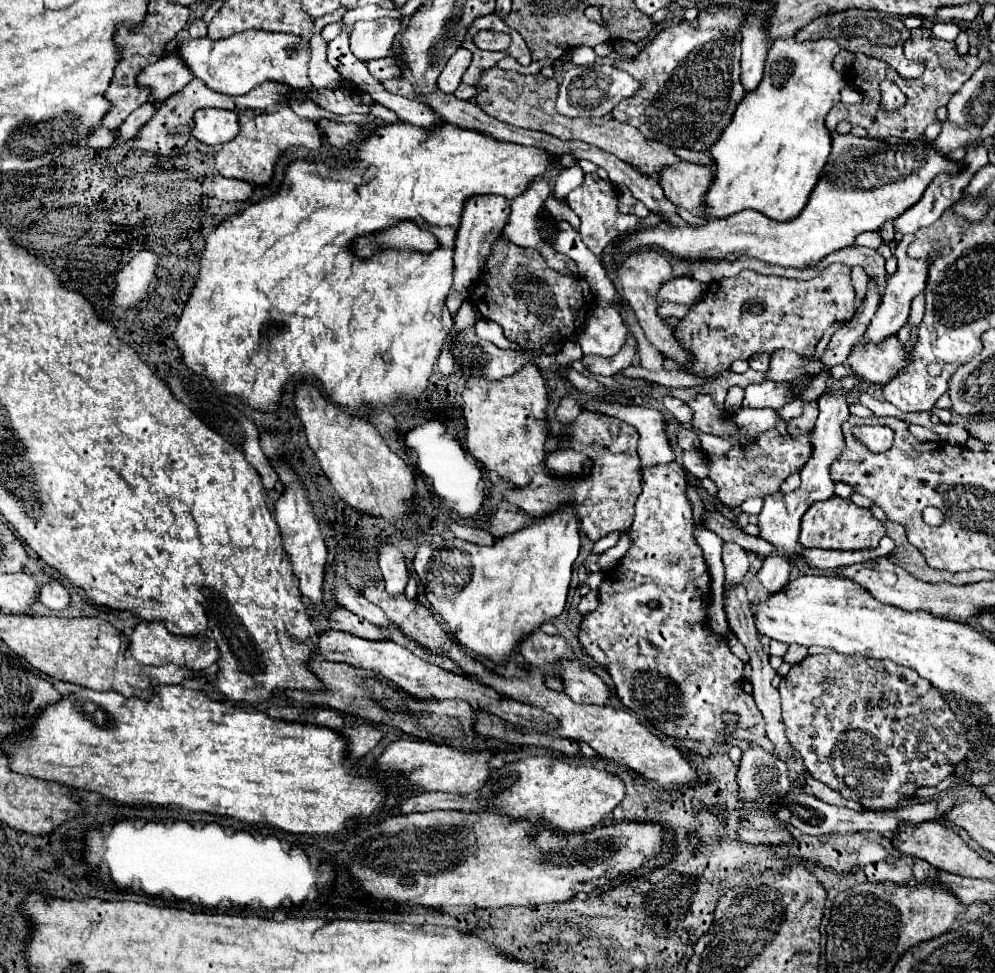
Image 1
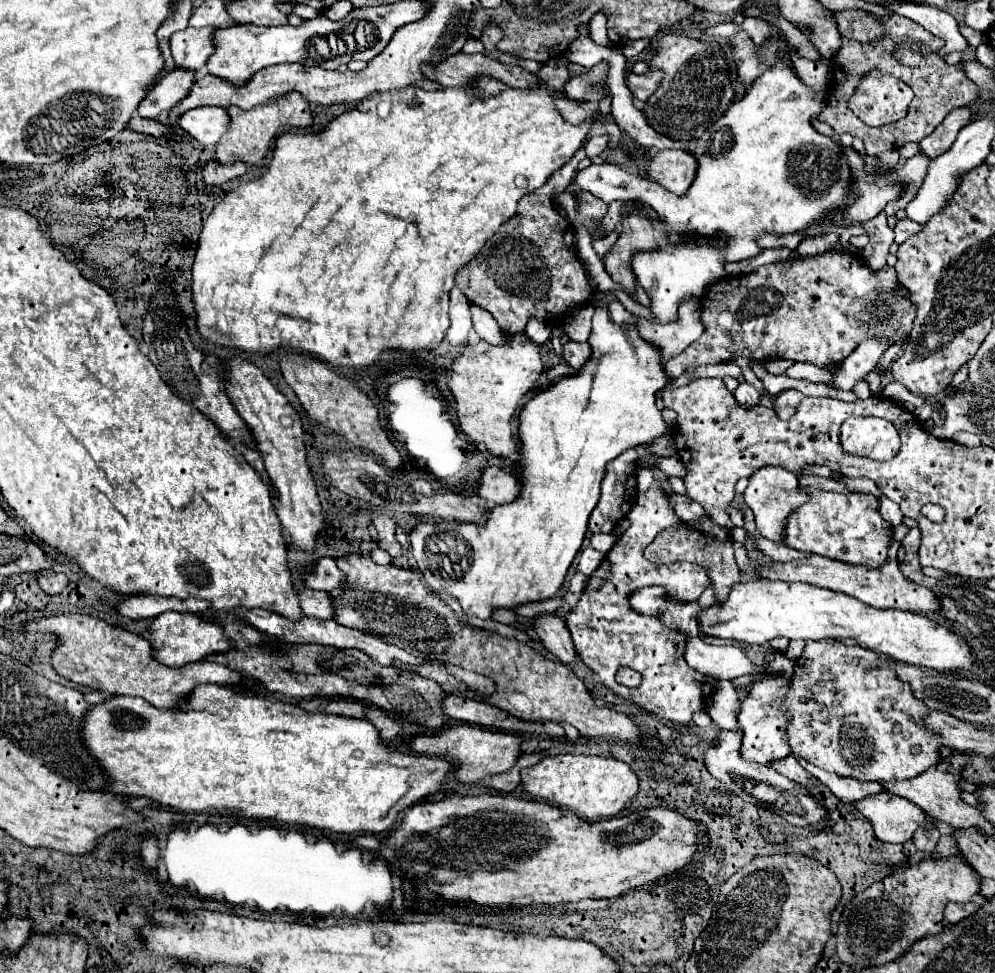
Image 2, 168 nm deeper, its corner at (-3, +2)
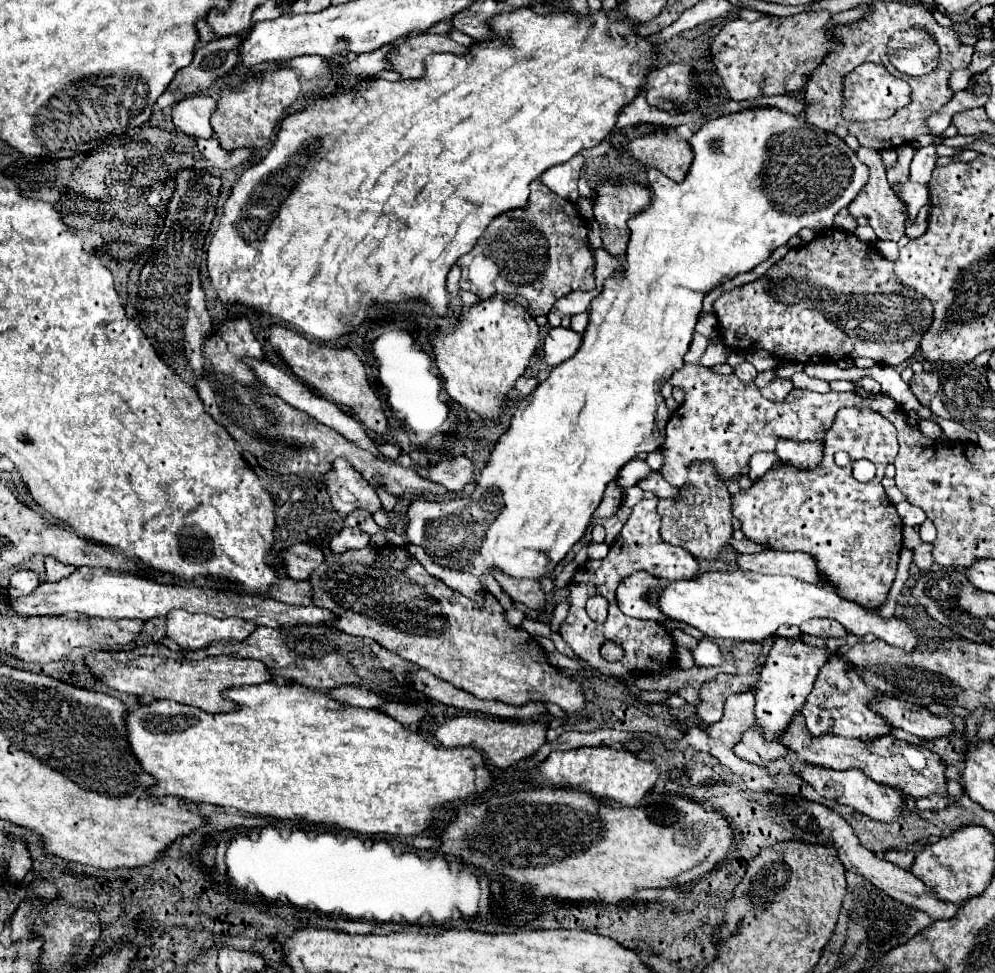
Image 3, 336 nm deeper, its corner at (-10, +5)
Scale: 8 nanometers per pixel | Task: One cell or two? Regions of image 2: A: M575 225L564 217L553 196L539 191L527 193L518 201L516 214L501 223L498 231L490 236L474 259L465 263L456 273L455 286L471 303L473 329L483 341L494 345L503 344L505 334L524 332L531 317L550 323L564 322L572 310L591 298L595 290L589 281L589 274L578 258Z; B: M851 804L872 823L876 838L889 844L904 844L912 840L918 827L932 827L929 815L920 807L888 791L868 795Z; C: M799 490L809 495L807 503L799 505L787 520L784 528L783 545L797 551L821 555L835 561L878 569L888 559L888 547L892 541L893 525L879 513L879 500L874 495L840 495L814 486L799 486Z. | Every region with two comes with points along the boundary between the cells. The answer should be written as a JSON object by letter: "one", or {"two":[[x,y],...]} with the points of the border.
{"A":{"two":[[471,304],[481,306],[505,333]]},"B":"one","C":"one"}

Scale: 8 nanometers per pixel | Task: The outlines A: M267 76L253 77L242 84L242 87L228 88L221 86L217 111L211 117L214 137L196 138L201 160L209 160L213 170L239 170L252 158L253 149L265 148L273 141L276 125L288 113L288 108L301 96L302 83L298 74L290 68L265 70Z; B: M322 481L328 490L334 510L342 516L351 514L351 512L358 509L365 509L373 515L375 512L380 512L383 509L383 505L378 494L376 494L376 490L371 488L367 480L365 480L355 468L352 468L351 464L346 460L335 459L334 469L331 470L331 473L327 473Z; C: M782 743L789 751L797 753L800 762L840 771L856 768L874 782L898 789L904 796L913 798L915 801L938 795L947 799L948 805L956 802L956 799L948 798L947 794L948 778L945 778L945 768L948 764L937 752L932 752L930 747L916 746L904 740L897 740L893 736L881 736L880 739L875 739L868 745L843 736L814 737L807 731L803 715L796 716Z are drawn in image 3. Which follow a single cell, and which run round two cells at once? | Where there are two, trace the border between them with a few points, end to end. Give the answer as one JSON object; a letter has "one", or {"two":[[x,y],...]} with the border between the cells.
{"A":{"two":[[214,137],[227,151],[239,147],[250,147],[252,149]]},"B":"one","C":"one"}

